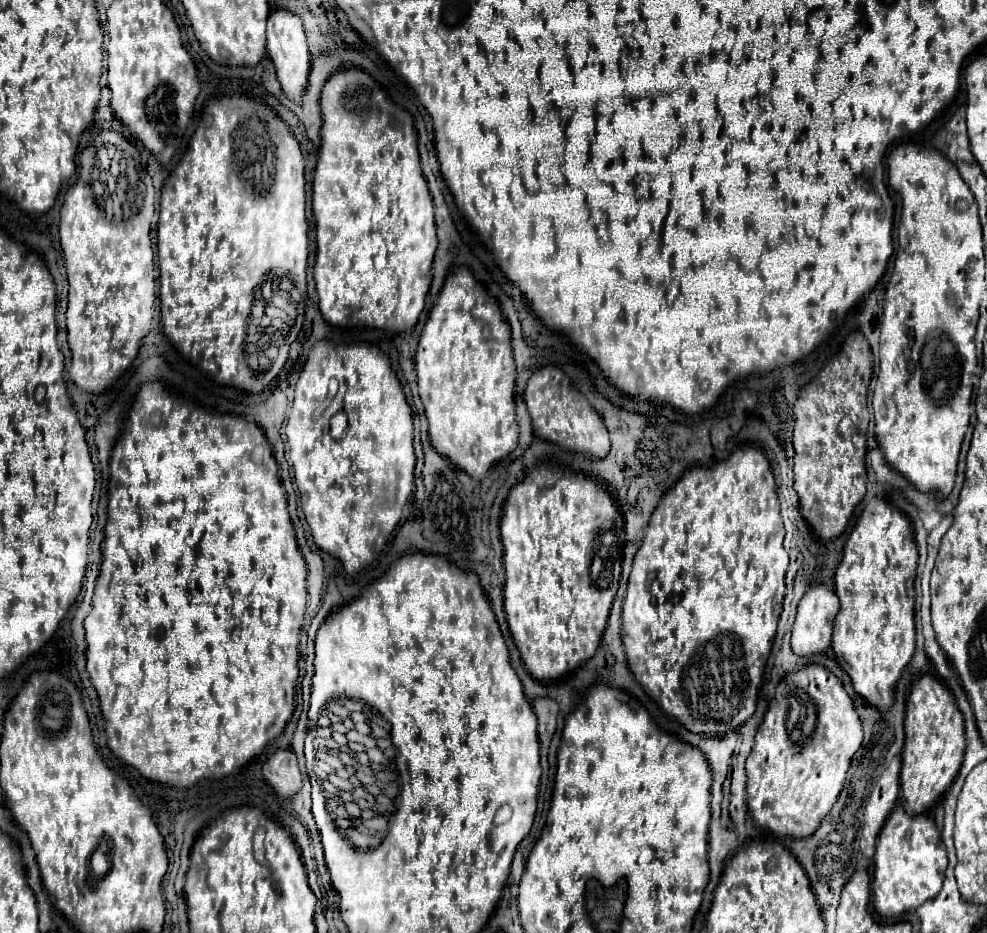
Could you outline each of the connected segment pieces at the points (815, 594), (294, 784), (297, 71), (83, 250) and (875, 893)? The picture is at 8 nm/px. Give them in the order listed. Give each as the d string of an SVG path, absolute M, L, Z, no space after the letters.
M824 584L808 586L792 626L792 650L798 656L826 652L832 640L832 622L840 610L834 590Z
M278 748L262 766L264 778L280 796L292 796L302 788L302 774L292 748Z
M274 8L268 16L268 22L266 22L266 50L268 50L270 60L276 66L276 74L278 74L278 80L280 80L284 92L294 102L300 102L302 90L308 80L308 70L310 70L310 52L306 46L302 18L284 10L284 8Z
M100 130L94 134L94 140L90 146L86 146L80 152L78 158L78 180L72 188L64 194L64 204L60 208L60 244L66 260L66 272L70 282L70 294L68 294L68 312L66 312L66 326L68 326L68 344L72 352L72 364L70 364L70 378L72 382L84 390L84 392L104 392L136 358L140 350L142 338L152 328L152 314L154 314L154 300L156 300L156 284L154 284L154 254L152 254L152 240L150 240L150 226L154 218L154 186L152 178L146 170L146 162L142 154L136 152L134 144L126 140L116 130Z
M898 808L886 820L874 854L874 878L872 878L872 902L878 914L896 916L922 906L926 900L938 896L944 884L948 868L946 846L942 842L942 830L932 816L910 816L904 808Z

